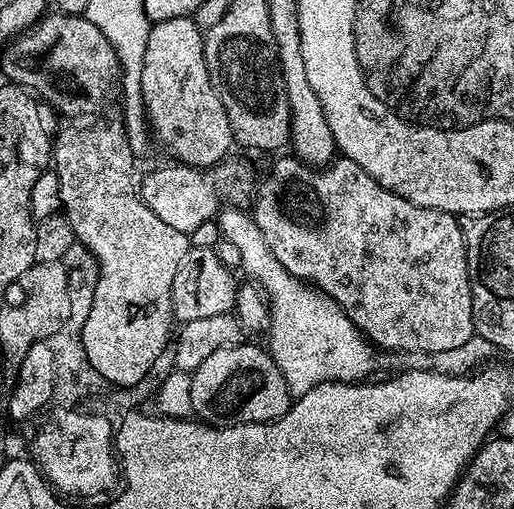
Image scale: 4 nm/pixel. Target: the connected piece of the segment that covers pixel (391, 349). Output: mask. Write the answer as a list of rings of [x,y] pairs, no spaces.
[[[287,155],[282,157],[266,173],[266,178],[259,180],[256,185],[256,200],[252,205],[252,216],[264,235],[264,243],[280,259],[280,263],[292,275],[296,275],[301,281],[314,286],[315,289],[332,298],[352,319],[356,328],[365,335],[367,341],[379,350],[388,353],[407,353],[408,351],[424,351],[435,353],[436,351],[452,351],[455,347],[464,347],[468,339],[475,337],[474,312],[472,311],[472,291],[470,290],[470,276],[468,275],[468,259],[466,258],[466,244],[462,234],[461,220],[455,214],[436,211],[428,207],[420,207],[416,203],[408,203],[400,195],[380,187],[360,163],[352,163],[352,159],[338,155],[328,165],[315,167],[304,165],[297,157]]]

